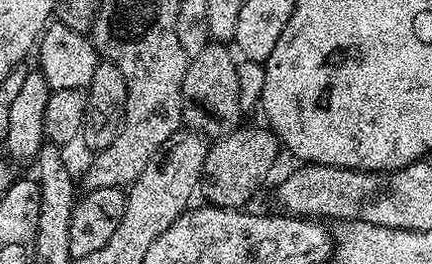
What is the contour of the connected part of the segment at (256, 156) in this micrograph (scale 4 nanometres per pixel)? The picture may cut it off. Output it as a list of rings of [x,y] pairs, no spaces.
[[[242,124],[236,130],[218,137],[210,145],[199,187],[200,193],[205,193],[204,201],[208,205],[222,206],[228,210],[248,207],[248,202],[256,196],[261,182],[268,180],[269,173],[277,162],[277,153],[282,153],[283,147],[268,125],[260,125]]]

